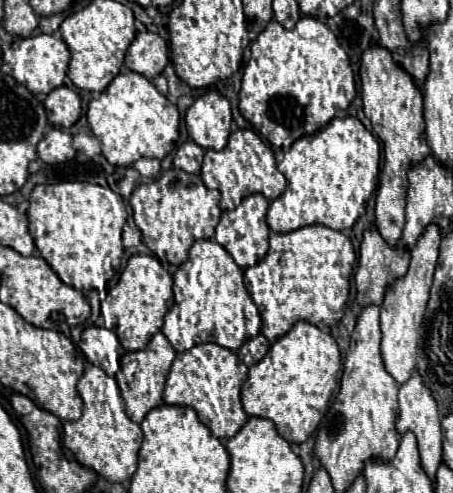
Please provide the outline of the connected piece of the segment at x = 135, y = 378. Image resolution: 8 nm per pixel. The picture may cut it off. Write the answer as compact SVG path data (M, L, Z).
M156 333L144 349L126 353L120 359L120 371L116 373L116 383L118 381L118 389L120 387L120 393L124 397L126 413L134 423L142 423L142 419L146 417L148 411L152 411L154 407L160 407L164 403L164 399L162 399L164 383L166 383L166 375L168 375L174 359L176 359L176 351L172 349L172 345L168 343L168 339L162 333Z

